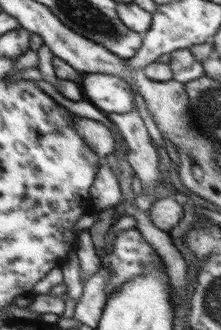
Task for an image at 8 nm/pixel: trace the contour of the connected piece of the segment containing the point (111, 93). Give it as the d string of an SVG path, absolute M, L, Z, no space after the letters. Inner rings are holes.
M82 74L78 81L84 99L110 116L130 113L135 107L134 91L128 82L114 75Z

